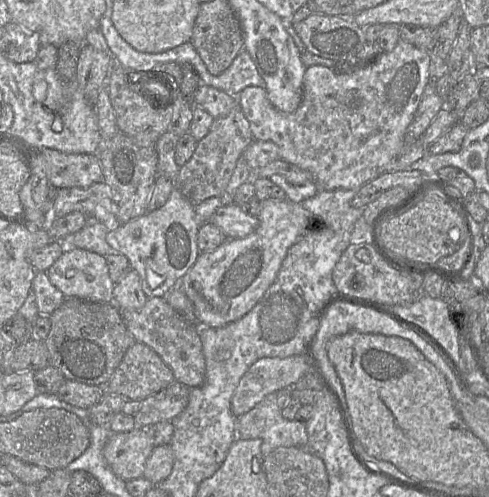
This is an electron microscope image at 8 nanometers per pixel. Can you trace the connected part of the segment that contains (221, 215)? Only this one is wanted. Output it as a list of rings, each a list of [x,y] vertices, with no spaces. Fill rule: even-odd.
[[[237,204],[224,205],[210,219],[225,234],[227,239],[245,238],[259,226],[259,218],[245,213]]]

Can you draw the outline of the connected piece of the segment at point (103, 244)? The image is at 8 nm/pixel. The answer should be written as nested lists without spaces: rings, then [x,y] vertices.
[[[89,221],[81,230],[76,233],[69,235],[69,238],[64,238],[64,240],[56,240],[60,242],[63,251],[66,251],[67,247],[76,247],[90,252],[97,253],[104,257],[114,254],[116,252],[106,241],[106,235],[110,230],[106,225],[100,221]]]

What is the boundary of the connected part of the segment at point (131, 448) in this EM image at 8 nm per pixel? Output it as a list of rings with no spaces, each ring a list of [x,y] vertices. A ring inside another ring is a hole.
[[[134,429],[113,433],[103,449],[103,456],[115,475],[130,481],[144,476],[146,462],[154,448],[145,429]]]

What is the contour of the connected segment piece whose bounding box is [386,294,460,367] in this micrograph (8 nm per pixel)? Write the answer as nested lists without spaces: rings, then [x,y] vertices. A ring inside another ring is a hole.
[[[424,294],[409,305],[386,306],[399,316],[413,321],[425,329],[446,351],[458,367],[460,345],[457,331],[449,318],[449,306],[442,298],[432,298]]]

